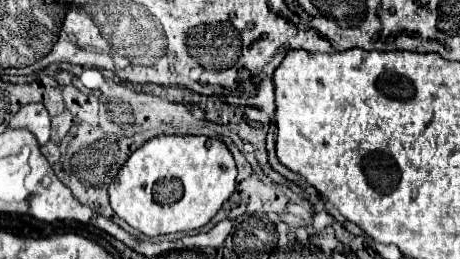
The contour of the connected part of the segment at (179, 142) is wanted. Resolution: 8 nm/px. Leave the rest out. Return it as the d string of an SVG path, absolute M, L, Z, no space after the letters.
M203 135L153 137L147 143L143 143L137 151L133 151L131 157L125 161L125 165L119 169L115 181L109 187L109 201L117 217L125 219L135 231L147 237L157 237L177 231L193 231L207 225L221 209L221 205L233 195L235 175L237 169L231 151L223 141L215 137L203 137Z

